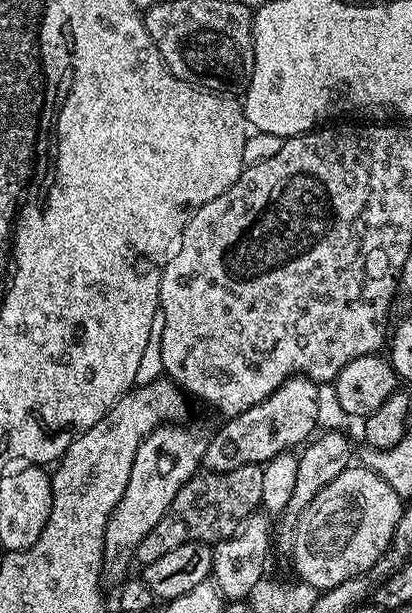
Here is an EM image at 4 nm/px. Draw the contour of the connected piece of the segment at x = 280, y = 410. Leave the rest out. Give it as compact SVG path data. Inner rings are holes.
M300 376L288 378L278 390L271 392L271 396L267 396L259 404L247 408L247 412L228 419L224 424L221 424L225 426L219 427L217 434L215 430L215 433L210 437L207 452L201 461L202 467L214 474L229 472L235 468L241 468L243 464L267 463L285 451L292 451L295 448L293 446L300 447L302 444L308 443L311 435L318 429L319 392L317 388L318 383L312 382L309 378Z

